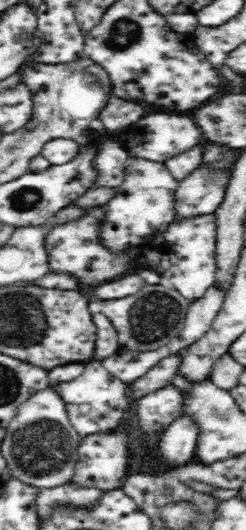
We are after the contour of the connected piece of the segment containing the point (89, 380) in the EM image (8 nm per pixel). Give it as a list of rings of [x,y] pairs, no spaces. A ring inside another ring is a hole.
[[[96,360],[90,362],[84,368],[84,374],[78,376],[76,380],[62,382],[62,384],[52,387],[62,396],[67,417],[72,423],[74,430],[82,437],[89,434],[112,433],[119,429],[126,408],[130,404],[128,396],[126,396],[126,384],[120,382],[118,378],[110,376],[108,370],[100,362],[96,362]]]

